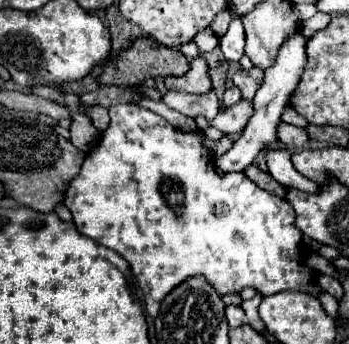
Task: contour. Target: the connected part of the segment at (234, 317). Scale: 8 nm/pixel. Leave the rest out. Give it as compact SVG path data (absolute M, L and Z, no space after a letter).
M227 305L225 309L225 315L227 315L227 321L231 327L241 327L247 323L247 317L245 317L245 311L237 305Z

